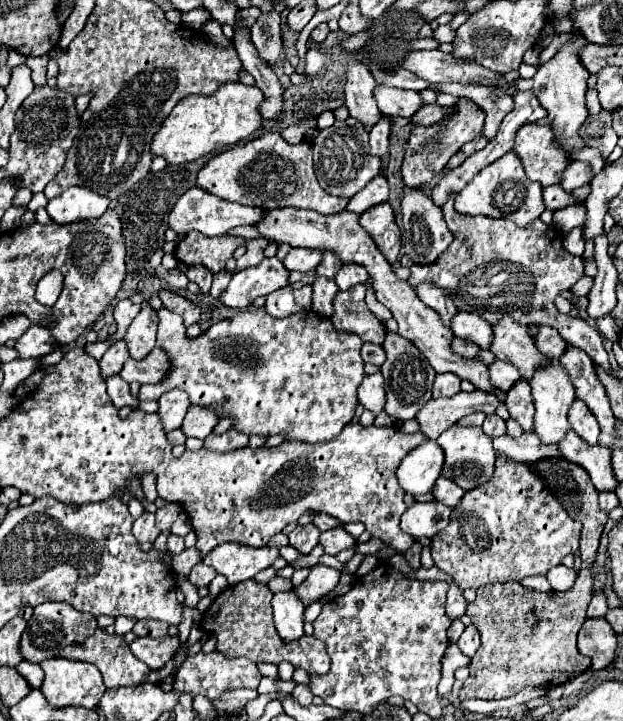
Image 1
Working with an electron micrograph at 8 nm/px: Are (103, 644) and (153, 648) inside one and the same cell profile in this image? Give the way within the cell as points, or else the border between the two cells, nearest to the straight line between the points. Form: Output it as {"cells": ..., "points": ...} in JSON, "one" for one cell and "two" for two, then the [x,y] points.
{"cells":"two","points":[[129,645],[130,651],[132,651],[134,657],[136,657],[136,659],[139,659],[142,663],[145,663],[145,666],[148,666],[150,670]]}

